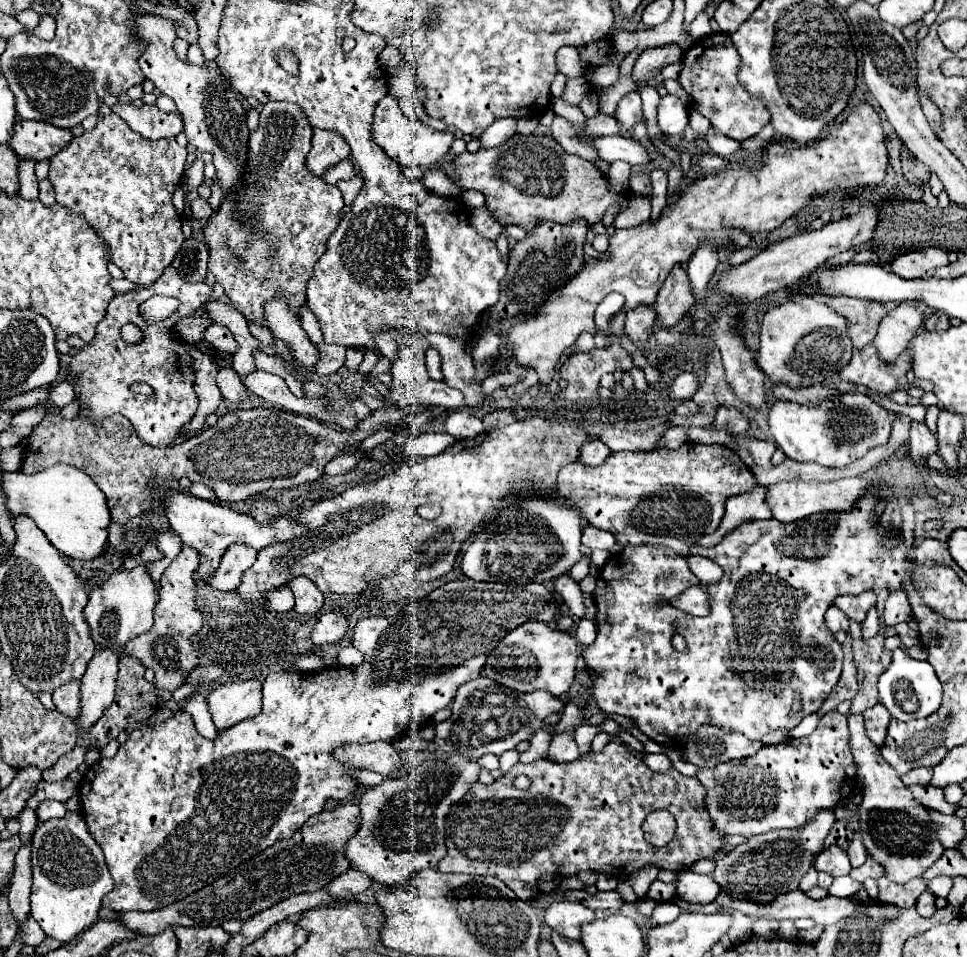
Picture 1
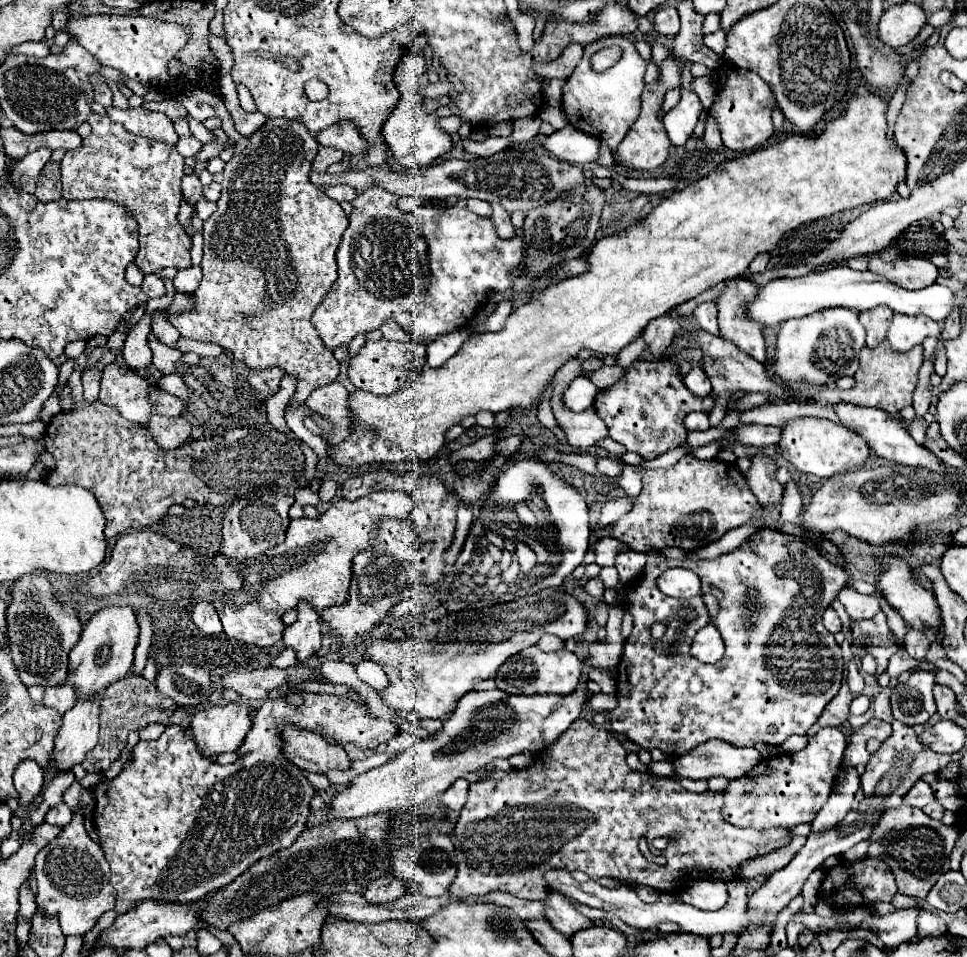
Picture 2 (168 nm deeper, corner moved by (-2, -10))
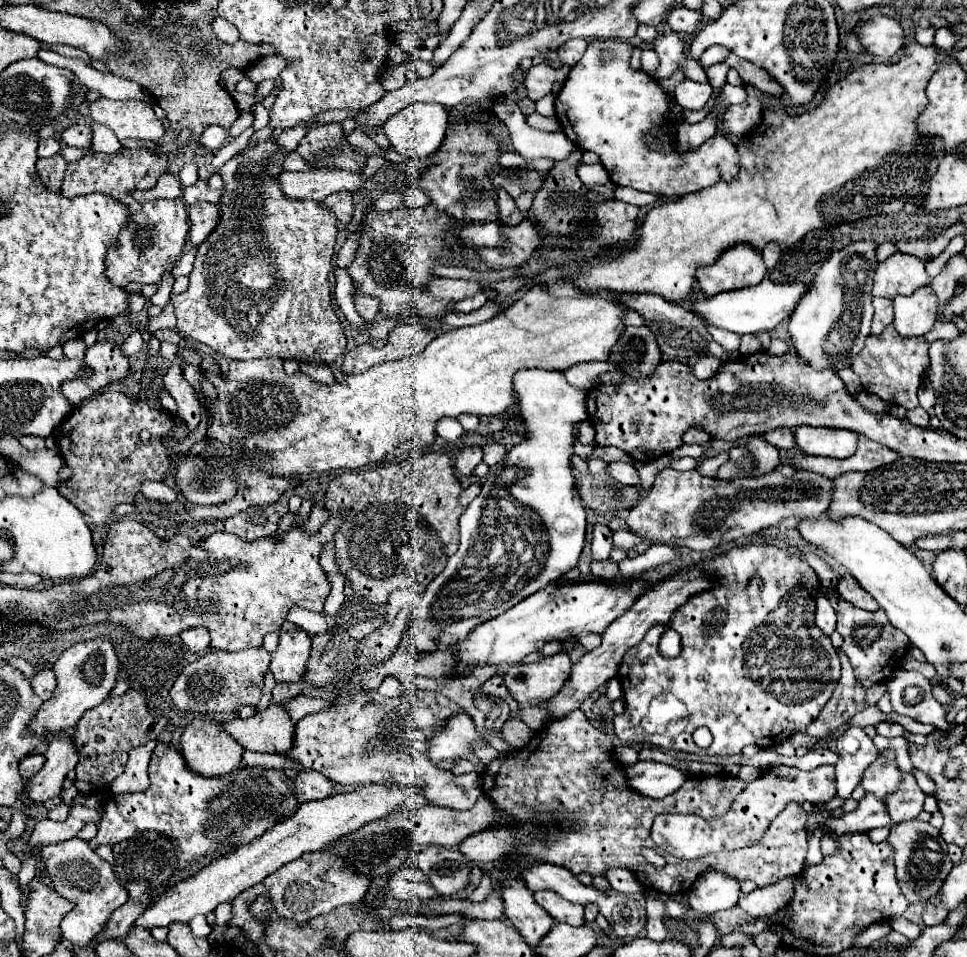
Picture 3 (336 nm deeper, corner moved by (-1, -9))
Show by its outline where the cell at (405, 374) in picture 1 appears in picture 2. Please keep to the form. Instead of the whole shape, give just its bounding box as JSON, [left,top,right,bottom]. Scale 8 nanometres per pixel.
[348,339,422,395]

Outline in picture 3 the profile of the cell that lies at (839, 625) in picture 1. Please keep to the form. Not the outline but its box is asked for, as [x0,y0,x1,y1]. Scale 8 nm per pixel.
[815,594,837,636]

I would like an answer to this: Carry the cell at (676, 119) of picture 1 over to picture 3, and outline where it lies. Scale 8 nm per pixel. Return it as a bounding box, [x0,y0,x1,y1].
[675,80,711,110]

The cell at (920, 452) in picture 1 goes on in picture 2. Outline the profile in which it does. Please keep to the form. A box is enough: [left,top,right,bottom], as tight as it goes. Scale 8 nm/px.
[908,417,928,443]

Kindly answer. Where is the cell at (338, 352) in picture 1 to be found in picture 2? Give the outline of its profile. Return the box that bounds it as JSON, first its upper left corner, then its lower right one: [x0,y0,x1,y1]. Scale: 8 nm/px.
[170,119,348,489]

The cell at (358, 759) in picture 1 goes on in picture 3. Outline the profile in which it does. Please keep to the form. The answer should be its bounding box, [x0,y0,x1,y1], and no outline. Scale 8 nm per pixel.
[225,704,295,754]

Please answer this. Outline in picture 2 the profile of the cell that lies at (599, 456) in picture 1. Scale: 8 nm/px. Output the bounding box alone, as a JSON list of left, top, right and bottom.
[598,457,624,477]

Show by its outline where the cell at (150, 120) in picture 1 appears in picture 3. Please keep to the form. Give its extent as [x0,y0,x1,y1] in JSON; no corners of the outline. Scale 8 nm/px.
[91,98,165,140]

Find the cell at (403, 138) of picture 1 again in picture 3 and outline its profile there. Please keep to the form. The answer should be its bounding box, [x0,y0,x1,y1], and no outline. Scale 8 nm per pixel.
[383,102,449,160]

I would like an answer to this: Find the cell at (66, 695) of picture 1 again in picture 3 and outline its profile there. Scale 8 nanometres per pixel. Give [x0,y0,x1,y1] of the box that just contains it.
[33,668,57,702]

